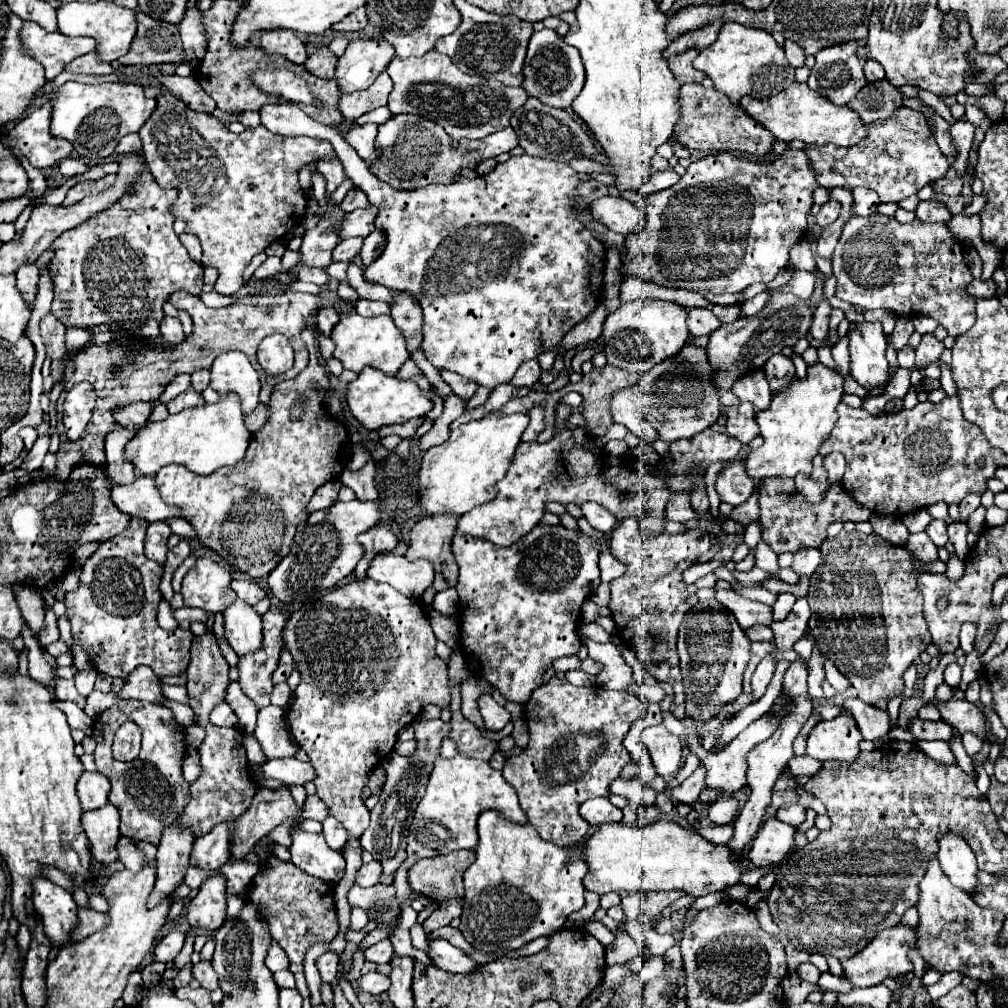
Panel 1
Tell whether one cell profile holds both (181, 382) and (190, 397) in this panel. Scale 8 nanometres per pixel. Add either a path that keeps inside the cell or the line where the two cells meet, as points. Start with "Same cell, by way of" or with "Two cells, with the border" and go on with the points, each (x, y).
Two cells, with the border (166, 405), (168, 402), (170, 402), (171, 399), (176, 398), (178, 394), (186, 392), (186, 390), (189, 390), (191, 387)

